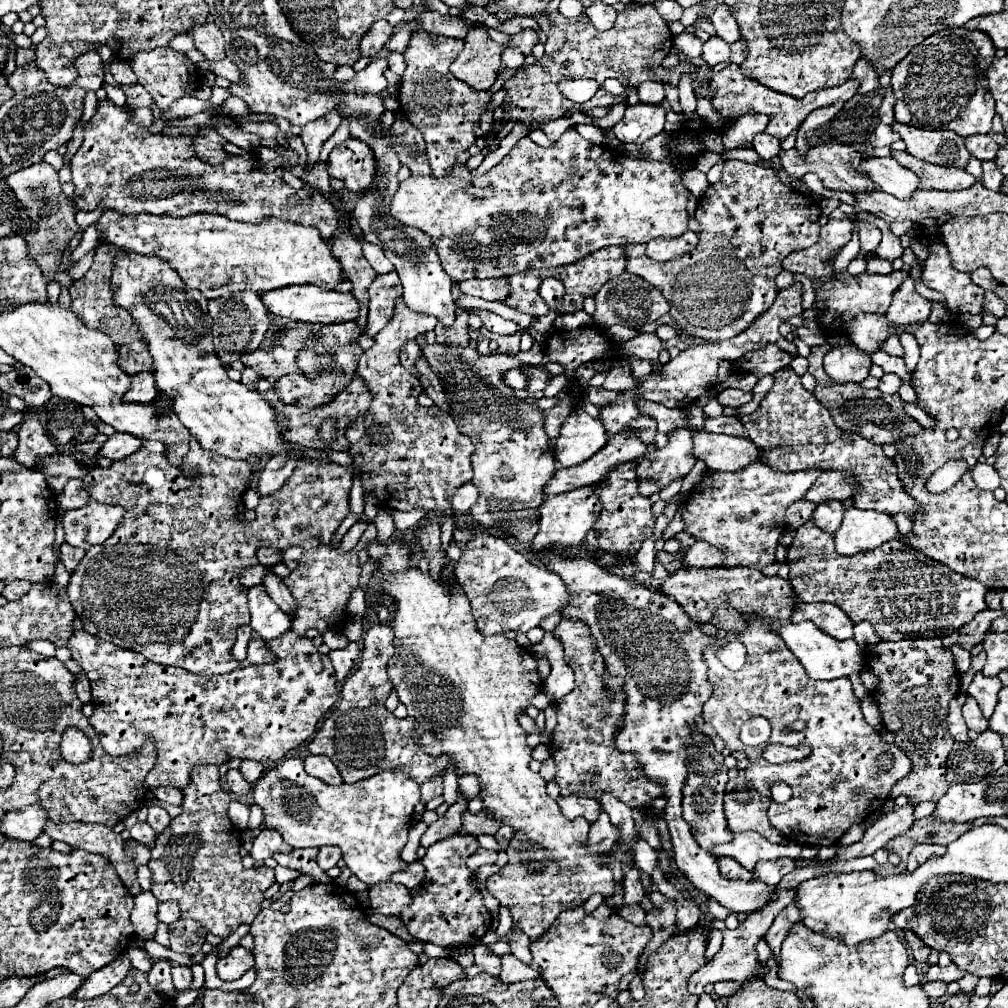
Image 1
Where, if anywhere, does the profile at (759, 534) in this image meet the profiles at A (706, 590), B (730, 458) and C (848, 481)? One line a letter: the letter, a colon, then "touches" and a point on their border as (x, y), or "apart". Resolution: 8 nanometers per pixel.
A: touches (742, 565)
B: touches (737, 471)
C: touches (812, 484)

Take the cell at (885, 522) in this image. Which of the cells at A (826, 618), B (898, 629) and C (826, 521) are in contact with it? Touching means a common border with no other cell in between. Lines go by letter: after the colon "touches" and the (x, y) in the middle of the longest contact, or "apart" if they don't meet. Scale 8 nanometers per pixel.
A: apart
B: touches (837, 551)
C: touches (841, 521)

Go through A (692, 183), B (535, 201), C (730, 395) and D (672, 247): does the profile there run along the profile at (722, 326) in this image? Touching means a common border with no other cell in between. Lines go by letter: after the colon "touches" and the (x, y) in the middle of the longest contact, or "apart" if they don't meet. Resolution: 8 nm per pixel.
A: touches (705, 191)
B: touches (635, 243)
C: apart
D: touches (672, 258)

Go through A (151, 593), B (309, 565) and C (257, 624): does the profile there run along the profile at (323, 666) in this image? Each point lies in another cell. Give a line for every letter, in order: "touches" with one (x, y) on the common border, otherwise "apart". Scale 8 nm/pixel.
A: touches (181, 667)
B: touches (297, 634)
C: touches (278, 636)

